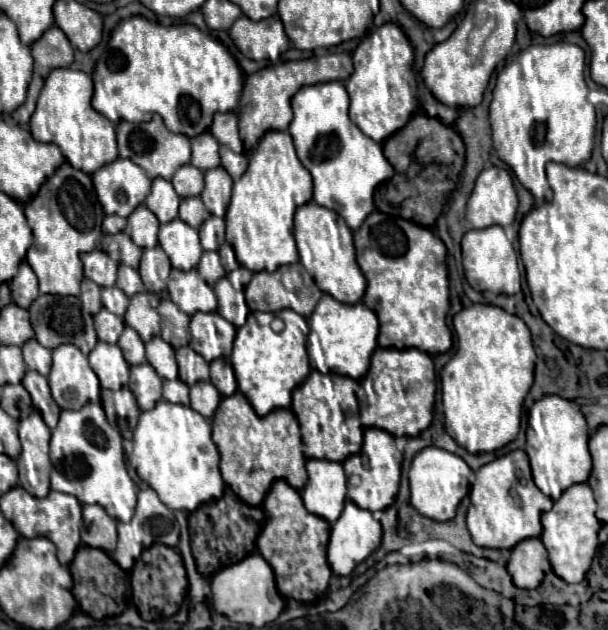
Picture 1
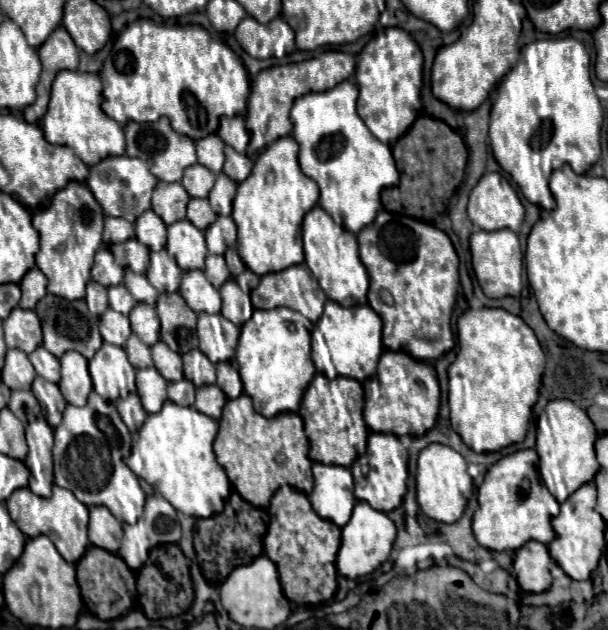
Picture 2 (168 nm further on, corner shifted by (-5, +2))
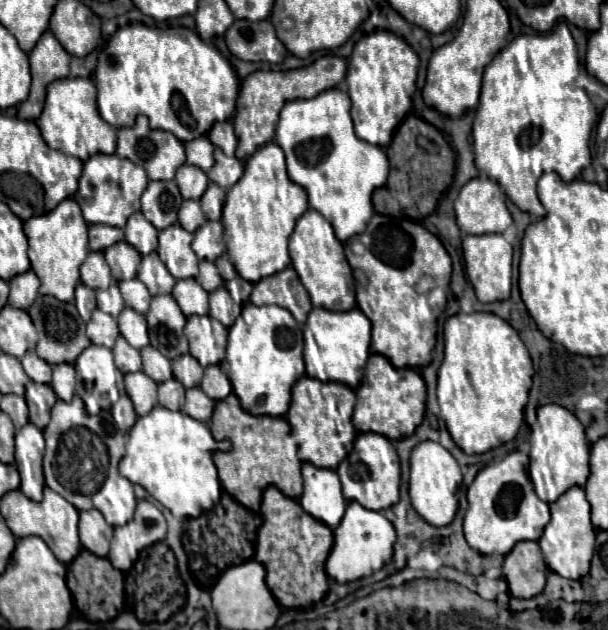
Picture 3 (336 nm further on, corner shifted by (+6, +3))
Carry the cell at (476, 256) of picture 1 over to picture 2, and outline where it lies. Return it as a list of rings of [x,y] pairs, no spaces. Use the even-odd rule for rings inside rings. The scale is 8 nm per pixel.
[[[510,229],[474,231],[470,237],[472,267],[486,297],[518,297],[522,291],[522,249],[518,235]]]

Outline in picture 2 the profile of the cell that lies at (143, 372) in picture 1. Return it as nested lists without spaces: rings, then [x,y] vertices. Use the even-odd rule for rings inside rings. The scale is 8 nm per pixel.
[[[156,367],[152,369],[138,369],[136,371],[136,387],[138,387],[138,395],[142,399],[142,405],[148,413],[158,413],[166,401],[166,387],[168,383],[164,381],[164,377],[156,371]]]

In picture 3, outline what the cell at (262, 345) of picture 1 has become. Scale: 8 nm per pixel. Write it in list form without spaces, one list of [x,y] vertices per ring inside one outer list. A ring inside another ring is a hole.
[[[245,304],[239,318],[229,328],[227,362],[233,392],[245,412],[253,416],[285,416],[289,410],[289,392],[305,374],[303,332],[297,320],[289,316],[289,310],[281,306]]]

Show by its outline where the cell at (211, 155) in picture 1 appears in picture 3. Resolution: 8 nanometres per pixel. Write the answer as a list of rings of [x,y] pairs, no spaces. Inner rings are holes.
[[[199,136],[191,142],[185,142],[185,154],[189,164],[197,164],[197,168],[205,172],[213,166],[213,144],[207,136]]]

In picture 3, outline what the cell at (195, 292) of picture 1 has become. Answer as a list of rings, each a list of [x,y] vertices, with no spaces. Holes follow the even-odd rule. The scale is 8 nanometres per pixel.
[[[195,278],[177,280],[171,296],[175,298],[175,302],[179,304],[185,316],[193,316],[193,314],[205,316],[209,312],[209,294],[201,288],[201,284],[197,284]]]

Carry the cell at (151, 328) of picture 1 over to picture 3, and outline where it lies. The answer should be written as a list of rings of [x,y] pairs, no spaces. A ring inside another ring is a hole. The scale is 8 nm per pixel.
[[[125,308],[119,318],[119,330],[121,334],[129,340],[129,344],[133,344],[133,348],[141,350],[149,344],[149,332],[147,332],[147,324],[145,324],[145,316],[139,312],[133,312],[133,308]]]

